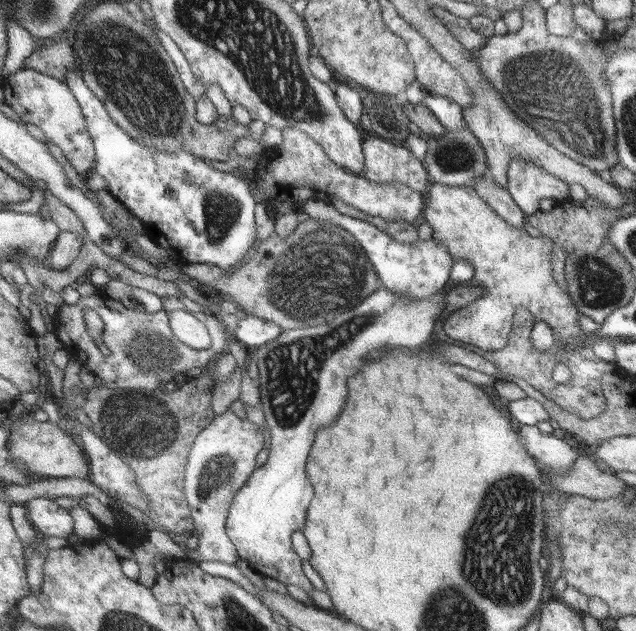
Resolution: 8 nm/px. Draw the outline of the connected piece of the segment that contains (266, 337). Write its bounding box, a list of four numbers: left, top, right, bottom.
[235,315,284,348]

